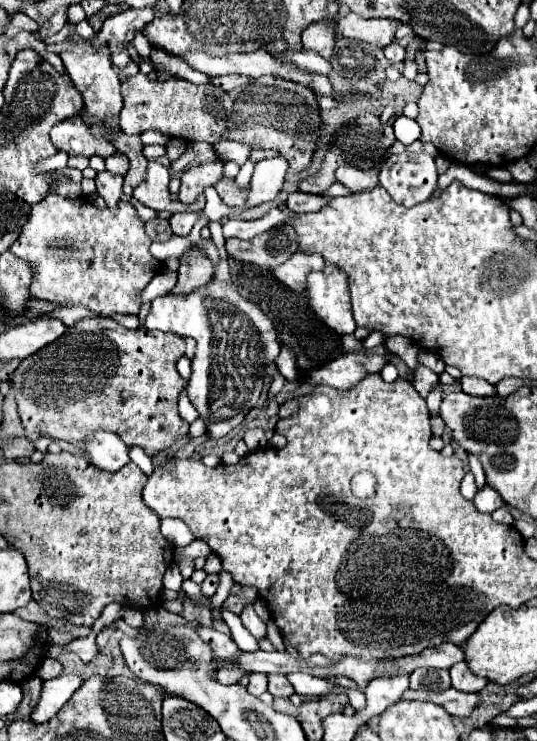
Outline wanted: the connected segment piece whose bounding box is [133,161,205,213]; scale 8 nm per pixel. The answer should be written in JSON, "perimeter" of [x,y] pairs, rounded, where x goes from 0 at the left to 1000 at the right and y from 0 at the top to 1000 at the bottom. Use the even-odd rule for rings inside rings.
{"perimeter":[[[281,217],[274,228],[274,242],[248,258],[248,266],[259,269],[270,279],[281,279],[289,285],[369,286],[382,279],[380,262],[367,269],[363,277],[341,277],[333,271],[318,271],[311,247],[315,247],[315,228],[292,217]]]}

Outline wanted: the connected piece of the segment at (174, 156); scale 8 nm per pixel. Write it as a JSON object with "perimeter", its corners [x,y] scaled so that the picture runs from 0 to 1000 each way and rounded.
{"perimeter":[[[315,188],[311,190],[311,196],[307,196],[307,201],[311,201],[311,212],[315,212],[315,217],[322,220],[322,217],[330,217],[337,209],[341,209],[341,204],[345,204],[345,190],[341,188]]]}

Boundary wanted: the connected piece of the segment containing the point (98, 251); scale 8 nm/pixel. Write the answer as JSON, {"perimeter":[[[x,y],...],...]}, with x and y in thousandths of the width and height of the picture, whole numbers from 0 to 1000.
{"perimeter":[[[88,263],[58,279],[17,339],[47,350],[61,366],[54,401],[110,414],[151,412],[181,425],[210,428],[218,422],[259,422],[263,393],[304,363],[304,355],[277,341],[277,331],[270,301],[244,274],[225,271],[222,285],[207,287],[203,282],[181,282],[155,266],[117,269]]]}

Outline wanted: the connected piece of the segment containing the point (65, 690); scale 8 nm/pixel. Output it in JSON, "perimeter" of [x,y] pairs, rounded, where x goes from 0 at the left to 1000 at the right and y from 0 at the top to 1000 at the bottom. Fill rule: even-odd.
{"perimeter":[[[128,908],[128,911],[102,914],[95,919],[84,919],[73,954],[65,962],[58,962],[58,973],[61,976],[88,976],[102,965],[102,960],[110,960],[132,943],[136,933],[151,922],[155,919],[143,908]]]}

